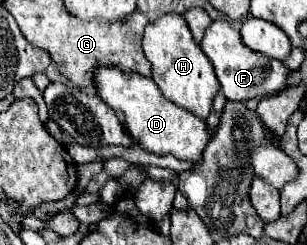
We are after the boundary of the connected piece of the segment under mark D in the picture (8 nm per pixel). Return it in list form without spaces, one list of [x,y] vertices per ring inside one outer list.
[[[97,67],[95,69],[95,87],[97,87],[97,95],[115,111],[121,125],[127,129],[127,133],[133,137],[133,141],[139,147],[143,147],[145,151],[151,151],[155,155],[173,155],[177,159],[191,161],[191,163],[197,163],[201,159],[203,149],[207,147],[207,143],[211,139],[211,133],[207,131],[207,123],[203,119],[199,119],[197,115],[193,115],[191,111],[165,99],[153,79],[143,77],[139,73],[125,73],[117,67]]]

